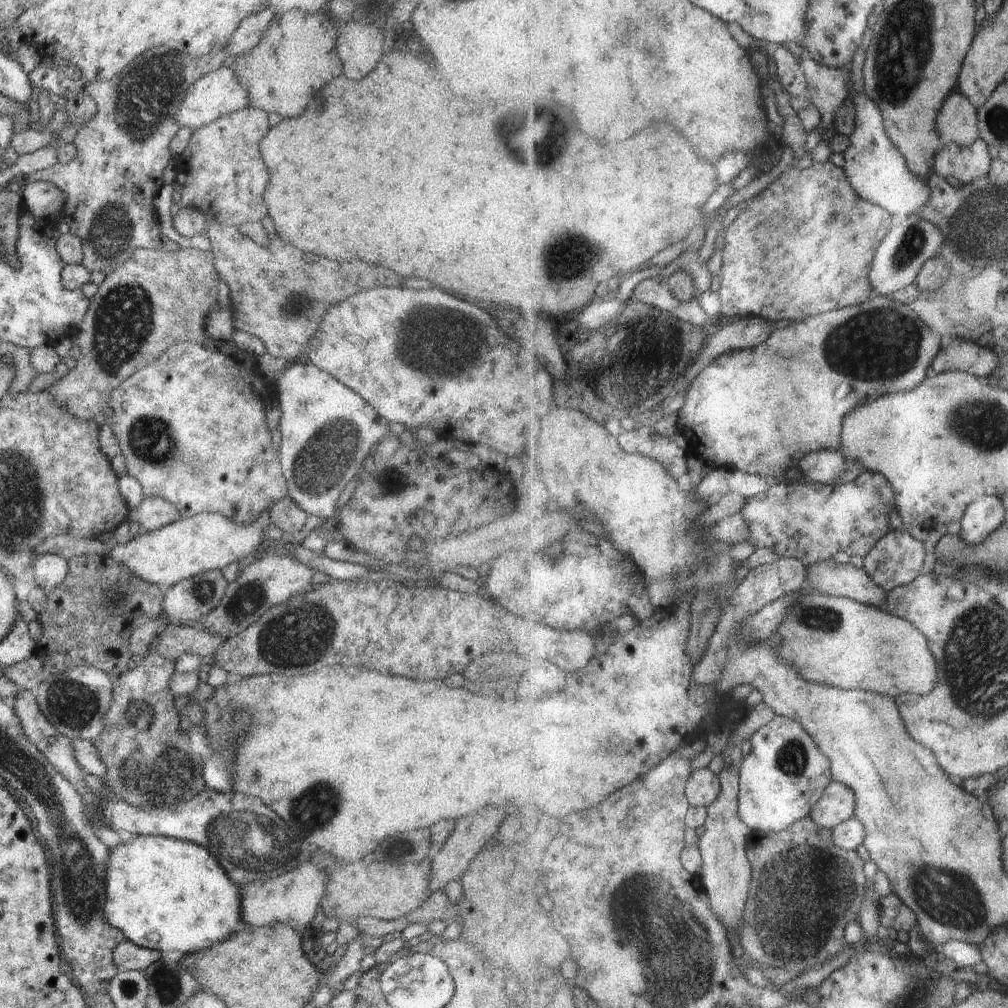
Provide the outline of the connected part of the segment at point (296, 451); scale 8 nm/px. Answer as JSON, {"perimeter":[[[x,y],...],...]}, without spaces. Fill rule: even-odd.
{"perimeter":[[[289,363],[272,391],[282,410],[279,458],[289,497],[308,516],[331,517],[344,488],[359,476],[364,460],[386,438],[388,422],[356,392],[311,363]]]}

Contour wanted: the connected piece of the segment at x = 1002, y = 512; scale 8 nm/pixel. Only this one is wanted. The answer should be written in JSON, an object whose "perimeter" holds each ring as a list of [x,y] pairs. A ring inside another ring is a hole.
{"perimeter":[[[986,496],[980,502],[974,502],[968,508],[968,514],[964,517],[962,530],[960,534],[968,545],[979,546],[990,536],[990,532],[994,532],[1000,524],[996,524],[996,516],[1006,516],[1006,508],[1002,504],[1000,498],[994,496]],[[992,522],[996,524],[992,528]],[[990,526],[990,530],[986,530]]]}

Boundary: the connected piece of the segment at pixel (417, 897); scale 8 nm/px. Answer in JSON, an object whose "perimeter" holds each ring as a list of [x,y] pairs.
{"perimeter":[[[317,849],[312,852],[310,861],[318,866],[328,878],[328,886],[326,888],[321,906],[324,909],[326,918],[336,920],[337,923],[346,919],[357,920],[358,918],[377,918],[378,920],[391,921],[401,917],[411,917],[422,902],[426,901],[430,896],[429,880],[431,874],[431,862],[426,858],[418,863],[407,864],[391,864],[387,862],[377,862],[368,860],[358,863],[344,863],[332,854],[324,850]]]}

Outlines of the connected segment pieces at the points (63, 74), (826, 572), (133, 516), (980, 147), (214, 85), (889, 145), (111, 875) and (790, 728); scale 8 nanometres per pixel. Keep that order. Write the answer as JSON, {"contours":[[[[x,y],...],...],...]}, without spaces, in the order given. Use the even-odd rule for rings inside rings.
{"contours":[[[[39,63],[38,68],[28,74],[28,78],[35,90],[47,89],[54,99],[62,101],[80,94],[84,86],[82,74],[74,64],[52,68],[46,63]]],[[[835,559],[820,561],[809,568],[809,581],[818,593],[853,598],[878,608],[888,606],[888,591],[872,580],[865,567],[840,564]]],[[[160,497],[145,498],[133,506],[128,514],[131,525],[143,526],[143,532],[151,532],[181,519],[180,513],[170,502]]],[[[982,138],[969,148],[946,143],[942,151],[944,156],[936,162],[936,172],[943,179],[952,174],[962,184],[972,185],[991,174],[994,161],[990,156],[990,146]]],[[[224,64],[221,68],[210,72],[210,74],[206,74],[206,76],[200,78],[197,82],[194,82],[192,87],[188,88],[184,100],[182,100],[180,107],[176,110],[176,114],[174,114],[174,122],[178,124],[179,128],[186,127],[196,130],[202,128],[202,126],[206,126],[206,124],[216,122],[222,116],[233,114],[248,106],[248,92],[238,82],[233,67]]],[[[854,93],[856,102],[856,132],[852,136],[852,146],[845,156],[845,169],[848,178],[860,193],[862,198],[882,205],[888,212],[892,212],[896,220],[918,215],[920,210],[926,208],[932,200],[932,190],[928,181],[920,178],[908,164],[908,159],[899,147],[892,142],[884,124],[883,112],[868,94]]],[[[138,836],[134,840],[120,843],[109,850],[110,857],[106,868],[106,903],[104,908],[104,917],[106,921],[117,930],[120,930],[125,939],[137,946],[160,951],[167,954],[175,954],[178,957],[188,953],[196,953],[203,949],[208,949],[216,944],[218,941],[224,941],[237,931],[245,930],[246,924],[243,922],[241,916],[241,892],[240,886],[236,885],[226,874],[224,870],[218,866],[218,862],[208,853],[202,846],[193,844],[192,842],[160,837],[160,836]]],[[[778,716],[774,722],[760,727],[751,737],[752,752],[744,757],[739,795],[739,816],[751,830],[782,833],[798,820],[811,816],[814,802],[832,782],[832,764],[824,752],[818,750],[814,738],[810,738],[804,726],[792,718]],[[790,744],[790,750],[788,750]],[[788,776],[794,782],[788,790]]]]}

